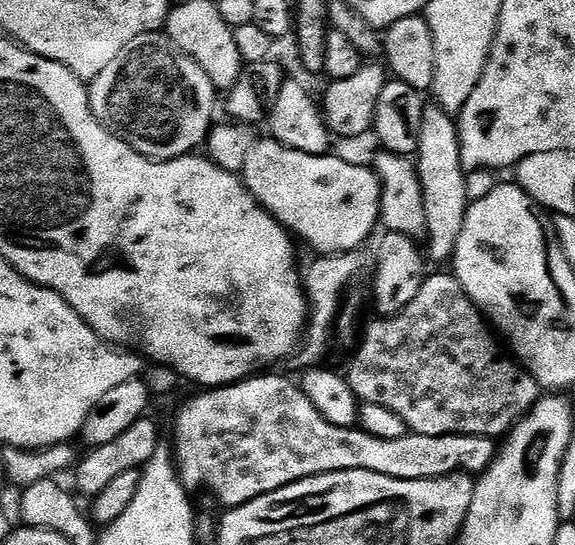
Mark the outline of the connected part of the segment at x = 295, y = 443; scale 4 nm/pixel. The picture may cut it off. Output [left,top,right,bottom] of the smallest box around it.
[173,373,497,509]

